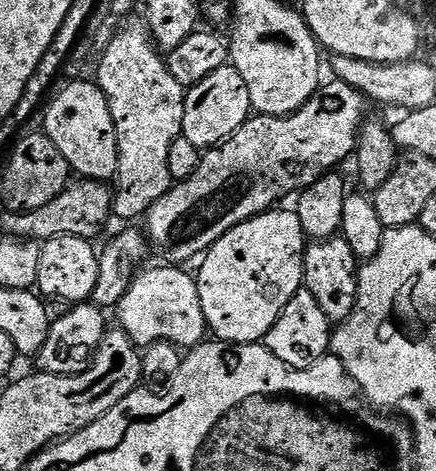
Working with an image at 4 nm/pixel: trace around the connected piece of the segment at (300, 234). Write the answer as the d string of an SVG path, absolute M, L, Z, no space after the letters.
M273 207L249 221L238 223L218 243L203 254L199 262L200 273L195 274L198 299L202 303L202 315L206 319L211 336L217 341L229 341L231 345L255 345L263 342L265 335L274 327L278 315L294 299L304 284L304 250L306 238L302 223L291 208Z

